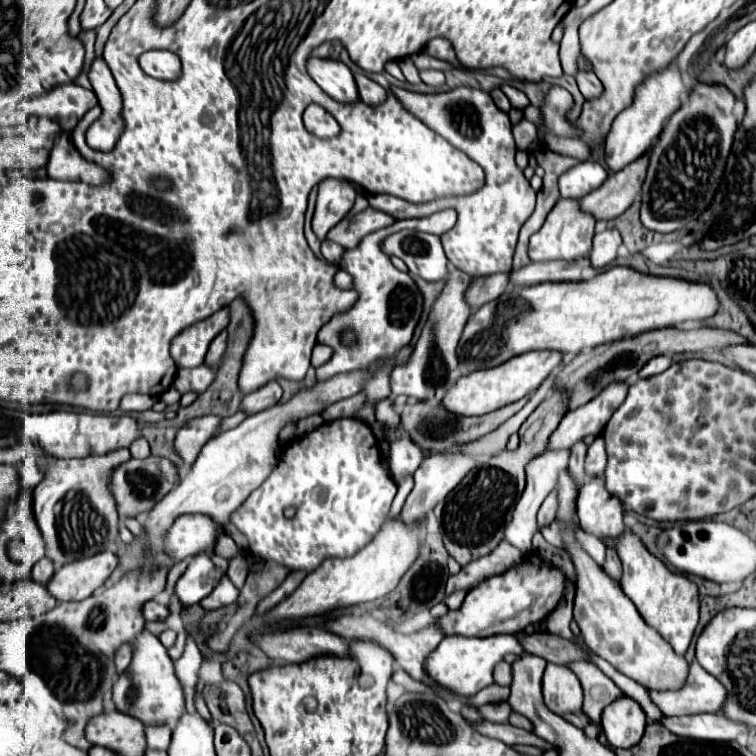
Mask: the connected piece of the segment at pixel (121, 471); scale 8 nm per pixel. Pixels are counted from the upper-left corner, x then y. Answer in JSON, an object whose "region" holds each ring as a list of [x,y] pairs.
{"region":[[[148,456],[144,460],[132,458],[112,470],[108,488],[116,500],[118,512],[126,514],[126,516],[134,516],[142,510],[152,510],[152,506],[156,502],[160,502],[172,490],[176,478],[178,478],[176,470],[174,470],[172,462],[168,462],[166,458],[156,458],[156,456]]]}

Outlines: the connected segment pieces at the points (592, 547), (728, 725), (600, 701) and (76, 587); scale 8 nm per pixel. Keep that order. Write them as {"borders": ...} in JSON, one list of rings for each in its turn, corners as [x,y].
{"borders":[[[[578,528],[578,542],[582,542],[582,548],[586,548],[586,552],[588,554],[592,554],[592,558],[596,560],[596,562],[604,562],[604,558],[606,558],[606,544],[600,540],[600,538],[596,538],[596,536],[590,536],[590,534],[584,534],[580,528]]],[[[690,714],[672,718],[664,716],[660,722],[676,736],[710,742],[730,742],[744,730],[740,722],[730,722],[722,714]]],[[[576,660],[566,664],[582,682],[582,688],[586,690],[586,698],[584,698],[584,714],[588,716],[588,726],[584,728],[588,738],[598,738],[598,730],[600,730],[600,716],[602,710],[624,696],[624,692],[606,676],[602,674],[598,668],[594,668],[590,662],[586,660]]],[[[106,550],[92,558],[84,558],[78,562],[70,562],[70,566],[62,566],[50,578],[46,588],[58,602],[84,600],[108,580],[108,576],[114,572],[116,566],[118,556]]]]}

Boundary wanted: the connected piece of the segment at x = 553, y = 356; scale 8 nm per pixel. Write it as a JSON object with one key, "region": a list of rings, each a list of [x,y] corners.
{"region":[[[538,350],[538,352],[526,352],[522,356],[514,356],[496,368],[478,370],[474,374],[462,376],[450,388],[450,394],[446,394],[442,404],[456,414],[470,414],[470,416],[488,414],[534,392],[560,364],[562,364],[562,354],[556,350]]]}

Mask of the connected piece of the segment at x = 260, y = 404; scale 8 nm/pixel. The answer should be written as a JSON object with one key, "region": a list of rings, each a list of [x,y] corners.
{"region":[[[270,380],[268,384],[264,384],[262,388],[246,394],[242,400],[242,410],[248,414],[256,414],[258,410],[266,410],[270,406],[274,406],[278,400],[282,398],[282,388],[278,382]]]}

